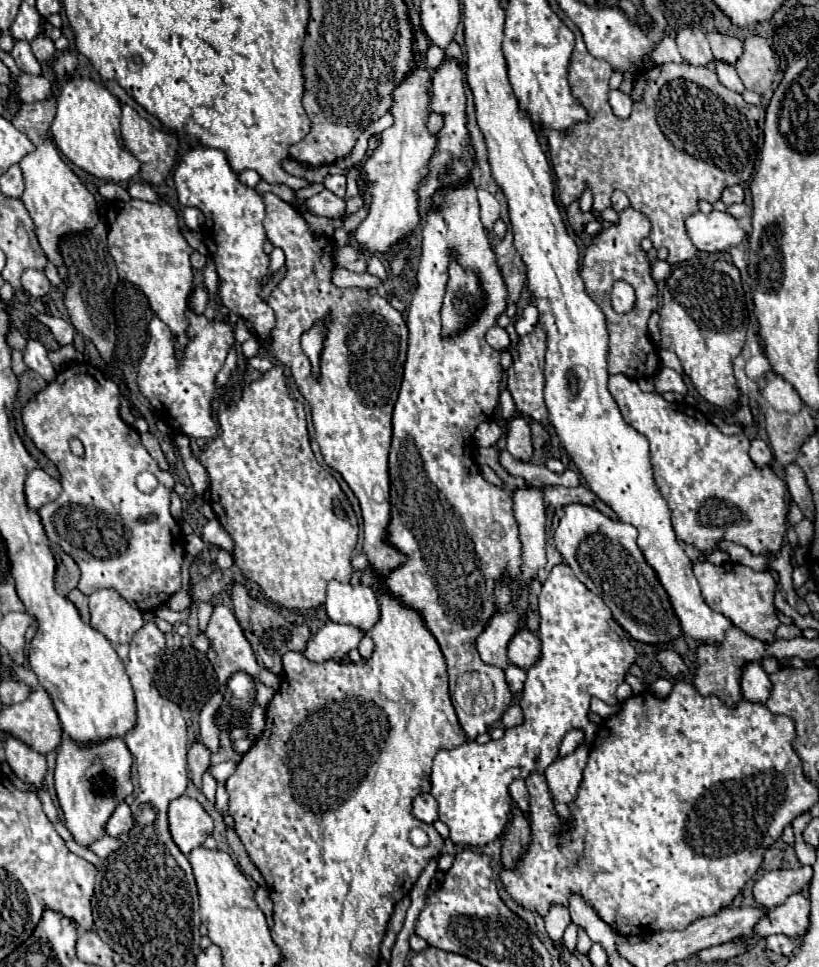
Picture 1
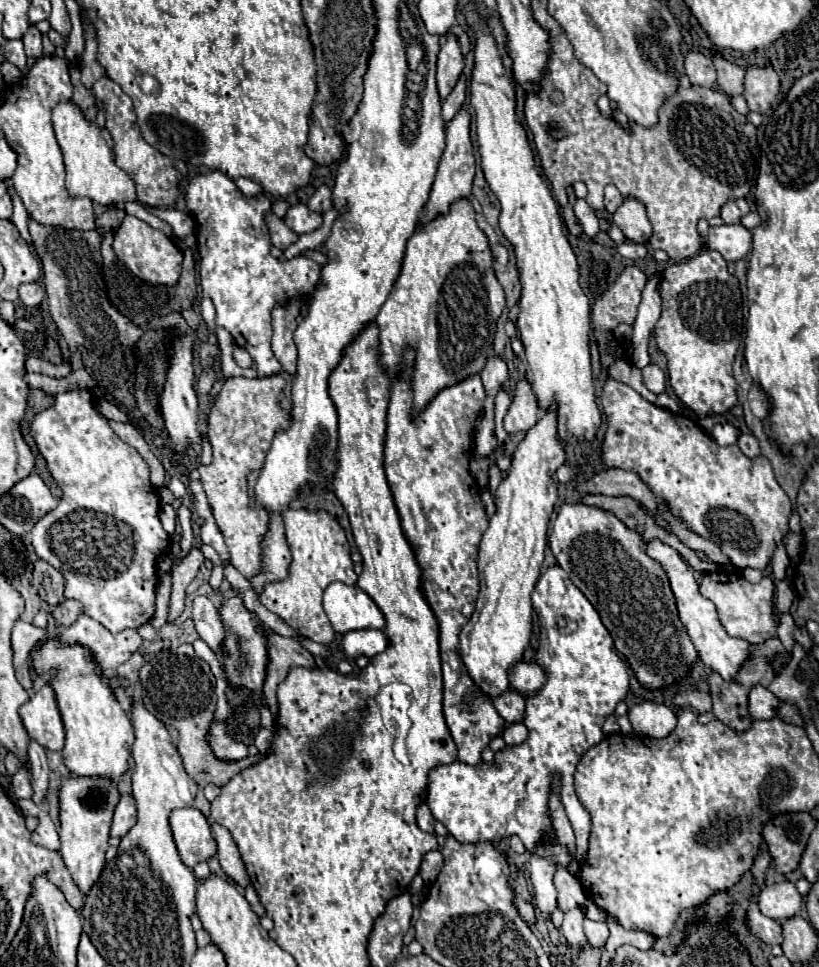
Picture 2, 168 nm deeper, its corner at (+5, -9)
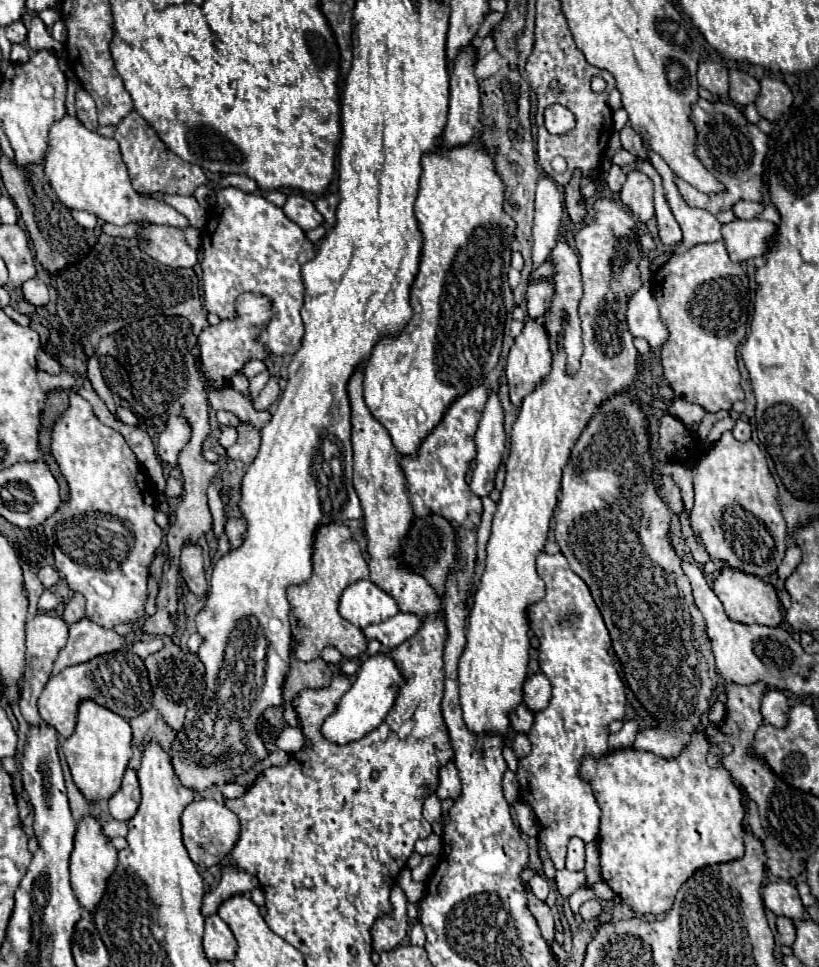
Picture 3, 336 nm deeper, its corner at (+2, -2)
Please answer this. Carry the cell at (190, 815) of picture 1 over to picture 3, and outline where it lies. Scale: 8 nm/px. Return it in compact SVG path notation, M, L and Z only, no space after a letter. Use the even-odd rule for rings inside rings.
M195 800L191 802L183 814L181 814L181 826L183 826L183 844L191 856L191 860L201 866L209 868L213 864L221 864L225 854L231 852L237 836L239 836L239 820L237 816L225 808L223 802L215 800Z

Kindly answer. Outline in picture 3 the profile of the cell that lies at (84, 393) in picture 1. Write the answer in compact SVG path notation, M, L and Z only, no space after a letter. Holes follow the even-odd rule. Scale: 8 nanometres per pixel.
M69 392L69 408L57 418L51 434L51 454L57 460L67 484L69 500L61 504L53 516L43 522L45 536L53 546L55 568L67 580L73 592L79 592L87 600L87 618L103 628L115 628L121 622L137 620L145 616L147 602L147 578L149 566L155 558L155 550L163 542L163 528L155 522L157 502L143 496L139 488L139 460L127 446L125 438L99 422L91 404L77 392Z

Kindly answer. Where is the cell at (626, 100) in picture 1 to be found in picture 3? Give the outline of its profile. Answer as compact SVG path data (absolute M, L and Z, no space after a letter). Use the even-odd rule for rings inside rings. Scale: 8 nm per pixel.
M643 140L643 148L647 150L649 154L649 162L653 164L653 168L661 174L663 178L663 188L665 188L665 198L667 198L667 204L675 216L675 220L679 222L681 230L683 230L683 240L671 250L673 256L677 254L683 254L687 252L689 248L697 246L697 244L711 244L711 242L717 242L721 240L721 224L719 220L707 212L707 210L697 210L697 208L689 208L675 182L673 182L673 170L667 166L667 162L651 150L651 146L647 144L647 140Z

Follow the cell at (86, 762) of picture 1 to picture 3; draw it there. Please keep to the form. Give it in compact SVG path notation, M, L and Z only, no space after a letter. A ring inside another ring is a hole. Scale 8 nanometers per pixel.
M83 816L75 830L75 846L71 852L71 886L81 902L83 908L93 912L97 906L97 900L101 900L105 892L105 880L111 876L113 868L117 866L117 850L111 844L111 840L103 834L101 820L95 816Z

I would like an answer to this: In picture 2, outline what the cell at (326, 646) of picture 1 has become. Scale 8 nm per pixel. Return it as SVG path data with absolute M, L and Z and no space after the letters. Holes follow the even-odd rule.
M378 629L350 631L340 637L340 643L342 643L342 651L350 659L356 659L360 655L366 655L370 659L370 657L382 653L390 645L386 633L378 631Z

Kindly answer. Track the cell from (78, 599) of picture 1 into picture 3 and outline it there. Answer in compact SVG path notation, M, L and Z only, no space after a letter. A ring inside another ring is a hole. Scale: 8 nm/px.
M73 594L73 598L65 604L65 612L63 612L63 620L67 624L73 624L77 620L81 620L85 616L85 598L81 594Z

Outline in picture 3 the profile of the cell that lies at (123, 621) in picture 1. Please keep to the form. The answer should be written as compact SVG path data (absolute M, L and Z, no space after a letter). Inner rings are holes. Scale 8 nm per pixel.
M81 618L79 622L69 626L69 638L67 644L59 650L59 656L53 666L53 674L59 674L67 666L89 662L95 656L117 652L125 644L129 644L129 640L117 634L115 630L101 628L89 618Z

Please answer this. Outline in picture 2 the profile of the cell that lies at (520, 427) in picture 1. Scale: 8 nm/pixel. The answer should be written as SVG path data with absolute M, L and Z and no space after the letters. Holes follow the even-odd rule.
M520 379L512 391L512 403L504 415L504 429L508 433L528 431L540 417L538 397L528 379Z

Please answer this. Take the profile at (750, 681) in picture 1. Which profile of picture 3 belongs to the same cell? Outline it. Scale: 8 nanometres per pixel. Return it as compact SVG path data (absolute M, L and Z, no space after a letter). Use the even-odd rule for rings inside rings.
M771 688L765 692L763 700L761 700L761 714L763 718L773 724L773 726L785 726L787 724L787 712L789 712L789 704L787 698L781 690Z

